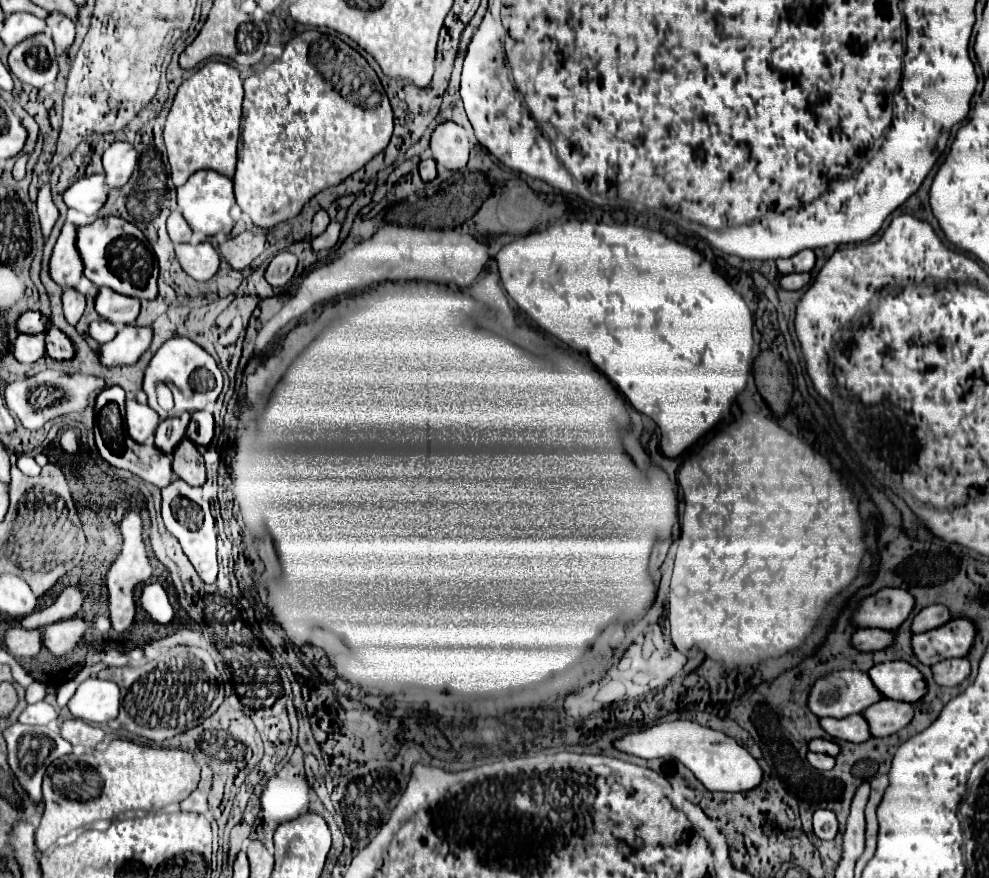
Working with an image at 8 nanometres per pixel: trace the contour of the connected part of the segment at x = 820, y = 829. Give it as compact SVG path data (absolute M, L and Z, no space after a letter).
M824 808L814 812L814 834L820 840L834 840L834 836L838 834L838 820L834 812Z

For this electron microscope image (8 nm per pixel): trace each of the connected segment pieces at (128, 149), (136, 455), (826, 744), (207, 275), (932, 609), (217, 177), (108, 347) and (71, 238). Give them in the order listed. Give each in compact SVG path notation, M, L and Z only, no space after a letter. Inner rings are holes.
M116 140L104 150L102 162L108 186L124 186L138 164L138 154L130 142Z
M96 430L96 442L98 442L98 452L100 456L114 468L124 468L142 480L164 488L172 480L172 460L168 454L164 454L156 446L146 446L138 444L134 440L126 442L124 452L118 456L114 450L104 442L100 430Z
M824 738L812 740L812 744L808 744L808 748L812 752L822 752L822 754L830 754L830 756L838 756L840 754L840 746L834 740L824 740Z
M200 242L196 246L178 244L176 256L184 272L188 272L198 282L210 280L218 272L218 266L220 266L220 256L210 242Z
M932 604L928 608L924 608L912 622L912 630L918 632L926 632L932 628L938 628L942 624L946 624L948 620L952 620L952 612L944 606L944 604Z
M198 170L194 172L184 186L178 188L178 206L186 222L192 226L192 230L200 230L206 236L214 236L218 232L228 234L232 230L232 218L230 208L234 206L234 190L232 180L214 172L214 170Z
M124 326L116 334L114 340L100 346L100 362L106 366L118 366L118 364L132 364L136 362L144 350L148 350L150 342L154 338L154 330L150 326Z
M64 222L62 232L58 236L58 242L54 246L54 254L50 260L50 276L54 282L60 286L78 286L82 272L84 272L84 262L80 258L80 252L76 248L76 232L78 226L72 222Z

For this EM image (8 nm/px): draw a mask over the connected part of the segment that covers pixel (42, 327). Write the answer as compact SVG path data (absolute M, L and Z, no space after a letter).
M26 312L18 320L18 330L24 334L44 334L50 326L50 320L44 318L40 312Z

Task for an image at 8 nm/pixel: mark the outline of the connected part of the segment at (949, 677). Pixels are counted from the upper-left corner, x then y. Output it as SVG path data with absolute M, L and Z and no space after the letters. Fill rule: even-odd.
M948 658L948 660L942 660L940 664L934 664L932 672L934 672L934 680L940 686L958 686L970 674L970 660L968 658L952 658L952 660Z

